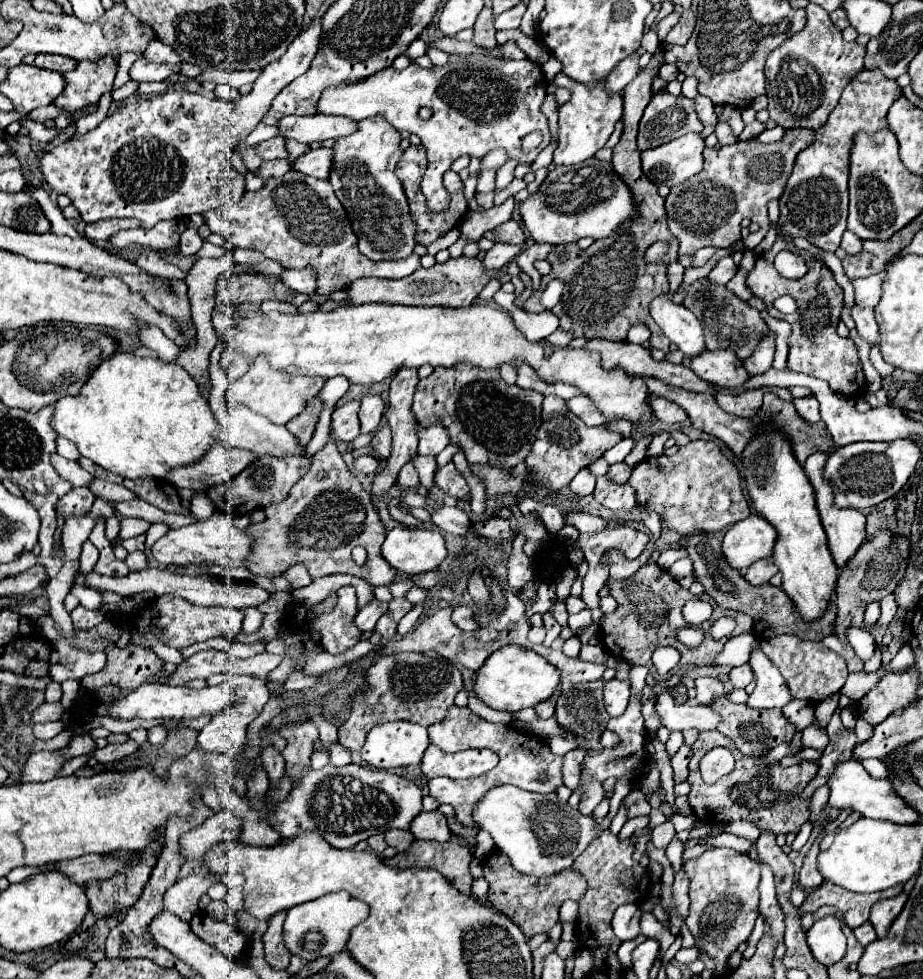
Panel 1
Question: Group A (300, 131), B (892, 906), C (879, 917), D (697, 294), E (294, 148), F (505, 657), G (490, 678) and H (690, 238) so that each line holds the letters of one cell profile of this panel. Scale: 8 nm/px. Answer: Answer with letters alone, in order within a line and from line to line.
A
B C
D
E
F G
H

